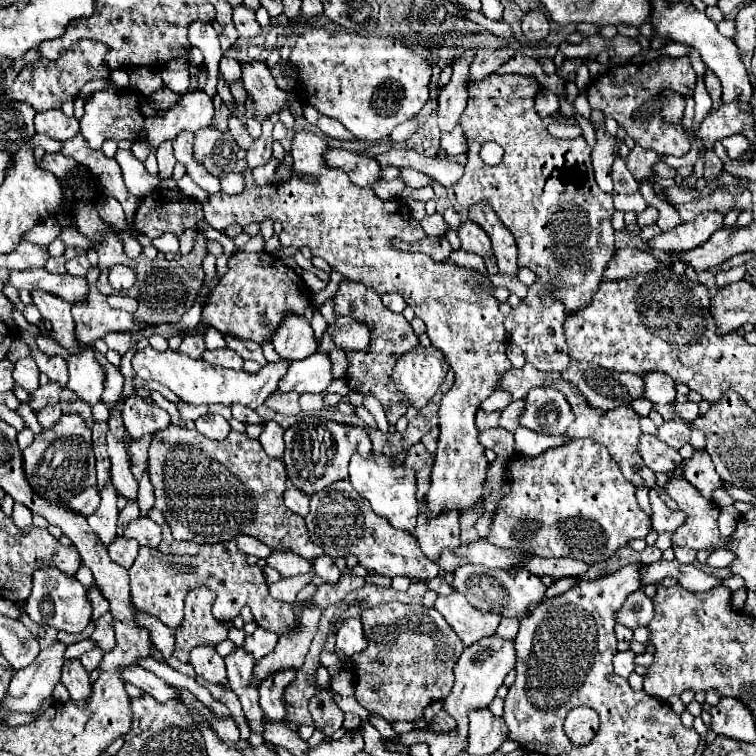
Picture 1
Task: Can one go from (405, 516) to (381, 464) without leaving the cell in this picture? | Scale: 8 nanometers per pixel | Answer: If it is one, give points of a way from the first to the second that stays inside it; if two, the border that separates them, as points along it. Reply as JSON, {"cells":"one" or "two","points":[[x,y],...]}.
{"cells":"one","points":[[406,512],[390,505]]}

